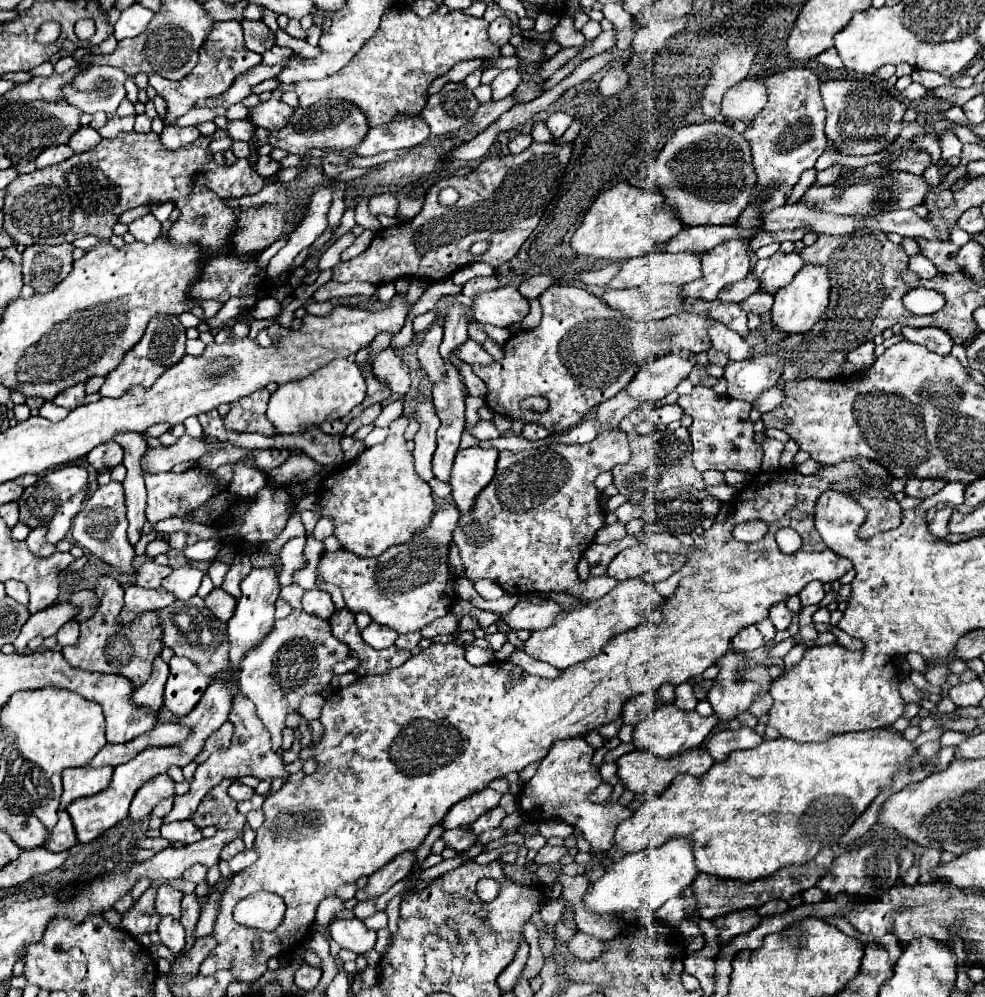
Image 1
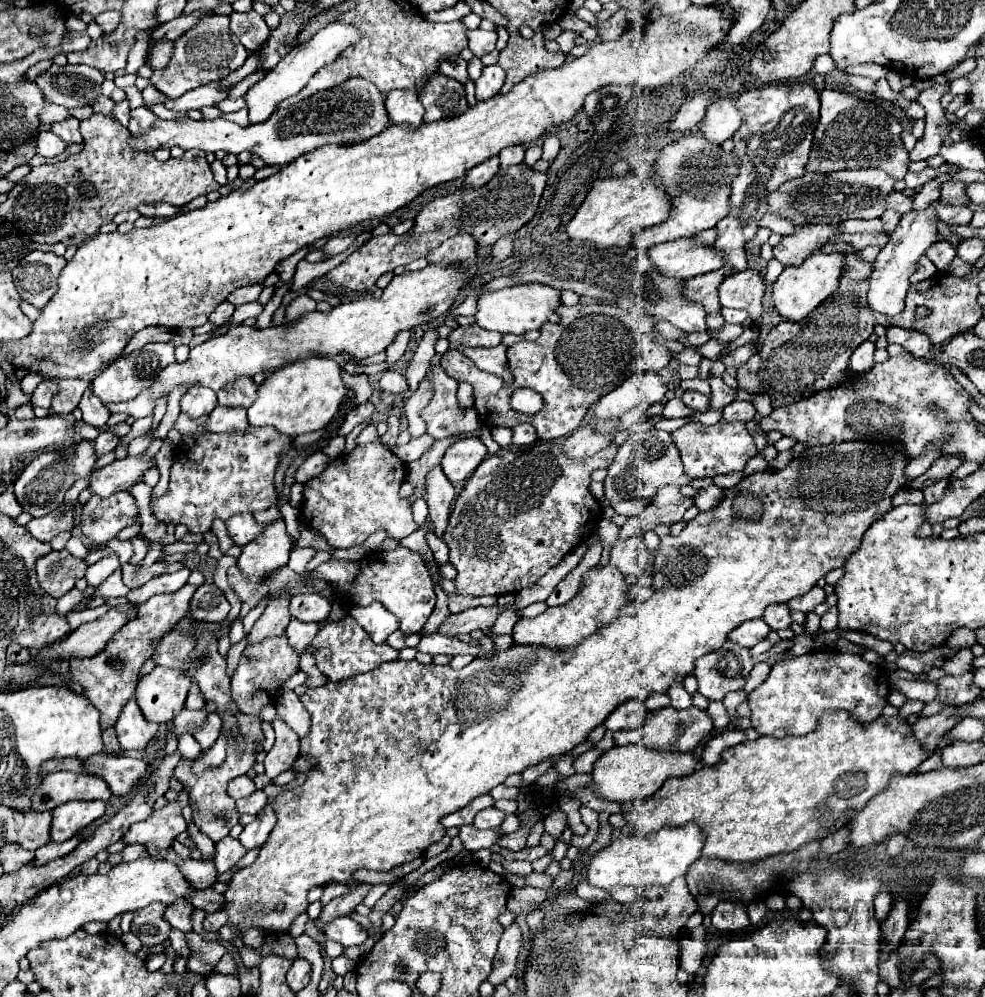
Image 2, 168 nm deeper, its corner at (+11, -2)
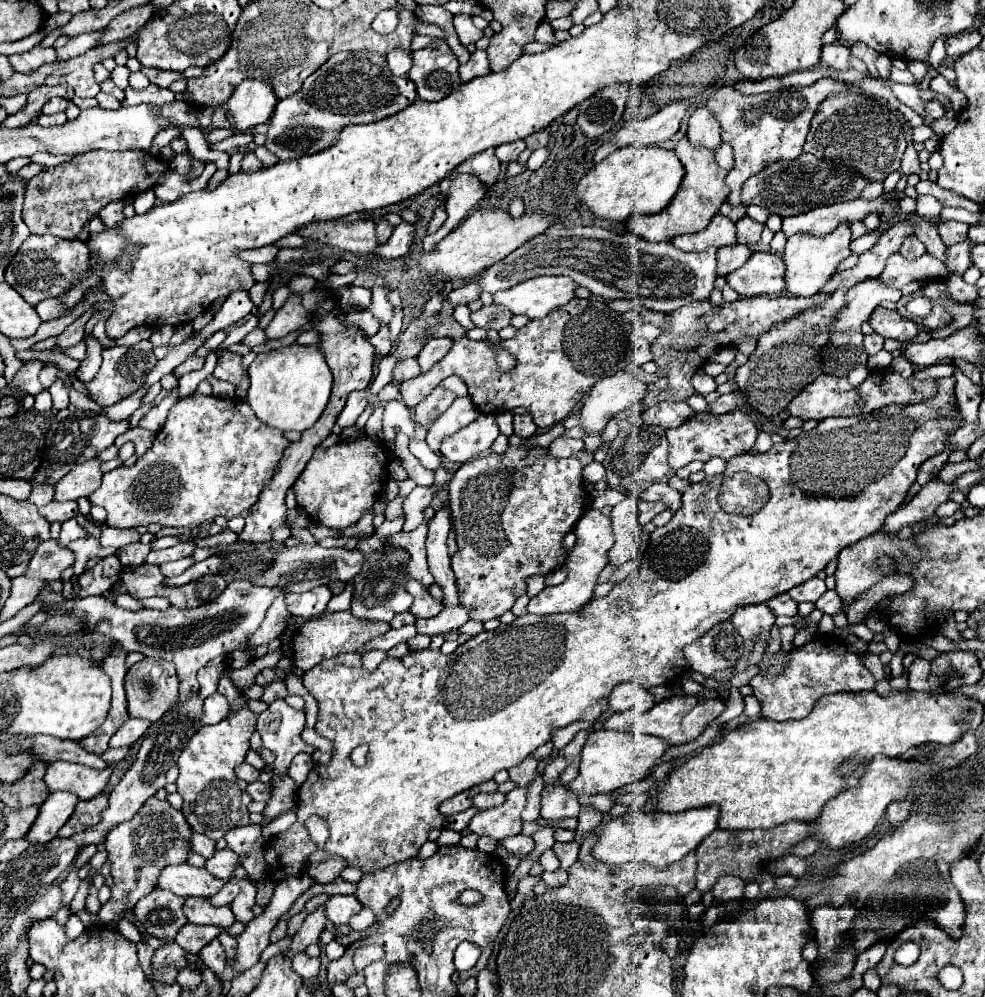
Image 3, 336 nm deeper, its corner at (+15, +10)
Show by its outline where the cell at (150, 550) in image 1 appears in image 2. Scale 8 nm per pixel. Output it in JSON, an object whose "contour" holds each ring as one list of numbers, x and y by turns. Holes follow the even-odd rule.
{"contour":[[176,541,174,543,165,545,162,550,168,555,172,555,175,553,187,553,195,551,197,546,198,543,185,543,183,541]]}

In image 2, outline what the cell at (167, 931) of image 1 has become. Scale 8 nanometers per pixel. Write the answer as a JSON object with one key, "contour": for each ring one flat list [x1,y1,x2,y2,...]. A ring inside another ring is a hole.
{"contour":[[172,929,172,931,170,931,168,941,170,941,170,947,172,947,178,955,184,955,184,957,188,957,188,955,190,955,190,949,188,949,188,945,186,945,184,933,180,933,178,929]]}

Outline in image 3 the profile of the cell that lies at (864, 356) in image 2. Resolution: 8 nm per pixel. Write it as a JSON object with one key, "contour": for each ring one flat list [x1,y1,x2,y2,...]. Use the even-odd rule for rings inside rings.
{"contour":[[876,333,864,337,864,349,868,351,868,355,878,353,878,351,882,349,882,345,884,345,884,337,880,337,880,335,876,335]]}

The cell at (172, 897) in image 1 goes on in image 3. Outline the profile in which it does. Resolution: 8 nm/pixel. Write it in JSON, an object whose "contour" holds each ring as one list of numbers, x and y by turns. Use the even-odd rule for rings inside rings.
{"contour":[[188,897,184,905,184,913,190,923,198,923,198,925,218,925,228,929,236,921,230,905,214,907,206,897]]}

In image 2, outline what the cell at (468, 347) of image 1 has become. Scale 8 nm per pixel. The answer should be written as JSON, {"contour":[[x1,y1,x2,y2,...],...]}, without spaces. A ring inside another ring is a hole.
{"contour":[[466,325,466,327,456,327,448,335,448,341,466,347,496,347,502,341,502,335,484,331,478,325]]}

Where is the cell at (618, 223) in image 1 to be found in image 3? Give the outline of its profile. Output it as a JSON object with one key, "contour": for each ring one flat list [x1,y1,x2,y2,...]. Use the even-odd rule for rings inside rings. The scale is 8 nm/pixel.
{"contour":[[628,145,616,149,602,163,598,163,578,185,578,199,596,217,608,221,626,221,634,213,660,213,676,195,684,167,674,151,662,147]]}

